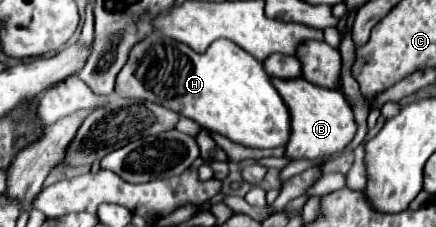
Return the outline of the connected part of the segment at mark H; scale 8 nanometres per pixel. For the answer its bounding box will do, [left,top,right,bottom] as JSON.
[115,32,291,148]

